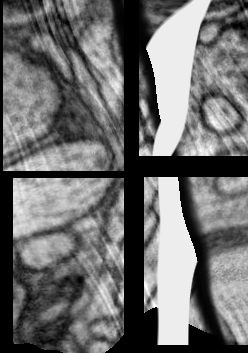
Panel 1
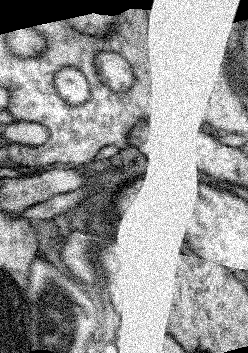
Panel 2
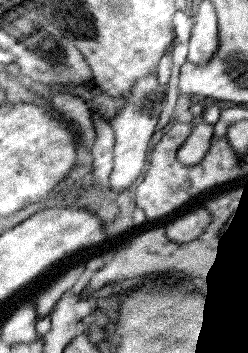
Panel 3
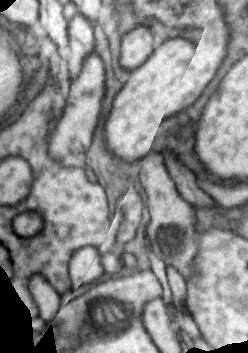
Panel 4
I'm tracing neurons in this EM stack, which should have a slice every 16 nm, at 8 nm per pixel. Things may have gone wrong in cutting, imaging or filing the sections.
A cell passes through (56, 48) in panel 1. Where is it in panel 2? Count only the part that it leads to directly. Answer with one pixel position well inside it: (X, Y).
(80, 265)

